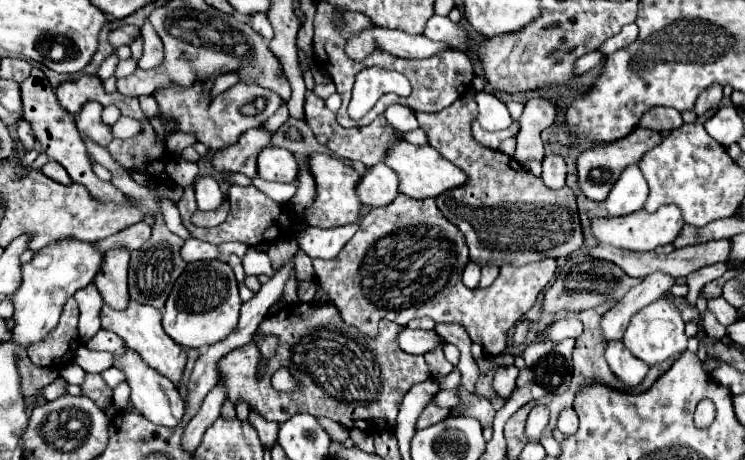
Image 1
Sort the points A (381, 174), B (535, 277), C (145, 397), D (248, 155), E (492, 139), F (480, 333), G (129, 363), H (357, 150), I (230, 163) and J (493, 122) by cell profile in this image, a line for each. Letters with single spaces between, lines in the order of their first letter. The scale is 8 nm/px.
A
B F
C G
D I
E
H
J

